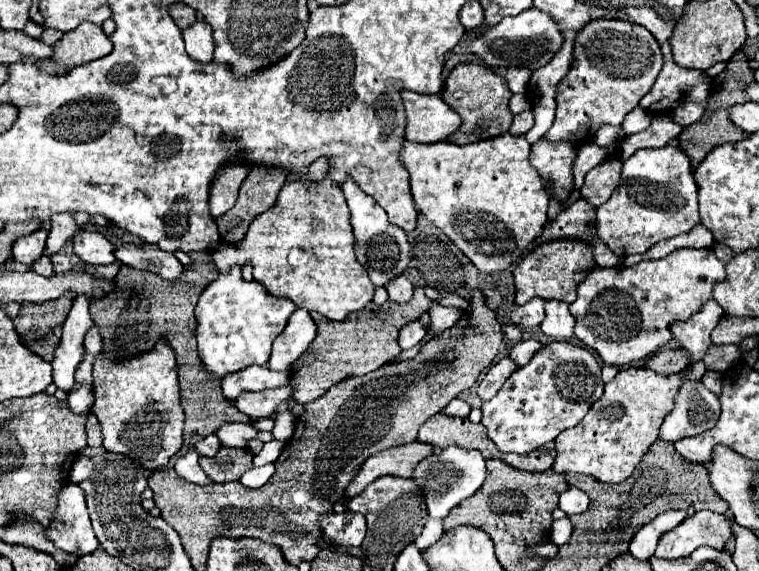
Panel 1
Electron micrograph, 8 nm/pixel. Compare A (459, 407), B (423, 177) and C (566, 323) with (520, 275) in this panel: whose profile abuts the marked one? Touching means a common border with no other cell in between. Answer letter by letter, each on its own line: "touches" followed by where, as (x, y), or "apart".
A: apart
B: touches (519, 261)
C: touches (558, 300)

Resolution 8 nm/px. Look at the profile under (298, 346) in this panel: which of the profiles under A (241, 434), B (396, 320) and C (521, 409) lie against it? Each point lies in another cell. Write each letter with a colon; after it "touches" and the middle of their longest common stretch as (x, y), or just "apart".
A: apart
B: touches (311, 343)
C: apart

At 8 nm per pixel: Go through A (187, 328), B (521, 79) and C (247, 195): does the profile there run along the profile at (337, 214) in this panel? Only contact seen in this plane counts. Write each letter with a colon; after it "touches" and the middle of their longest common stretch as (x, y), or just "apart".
A: touches (214, 263)
B: apart
C: touches (256, 217)

